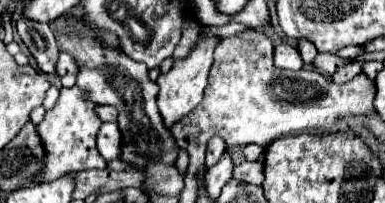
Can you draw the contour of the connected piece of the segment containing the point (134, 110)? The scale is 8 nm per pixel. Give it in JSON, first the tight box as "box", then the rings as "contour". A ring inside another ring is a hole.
{"box":[55,33,179,167],"contour":[[[59,33],[55,37],[59,49],[73,53],[73,57],[77,59],[77,81],[79,87],[89,93],[89,101],[95,105],[113,105],[119,109],[117,123],[123,133],[121,161],[133,163],[135,167],[153,167],[153,163],[175,163],[179,147],[161,123],[161,113],[157,111],[157,83],[149,79],[149,69],[145,67],[145,63],[137,63],[117,51],[107,51],[91,37],[73,39]]]}

